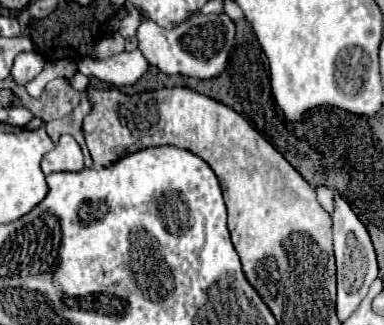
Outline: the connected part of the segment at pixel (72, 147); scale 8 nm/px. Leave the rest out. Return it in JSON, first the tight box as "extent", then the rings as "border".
{"extent":[42,135,84,175],"border":[[[62,135],[56,147],[42,159],[42,171],[46,175],[56,171],[82,171],[84,167],[82,149],[72,135]]]}

